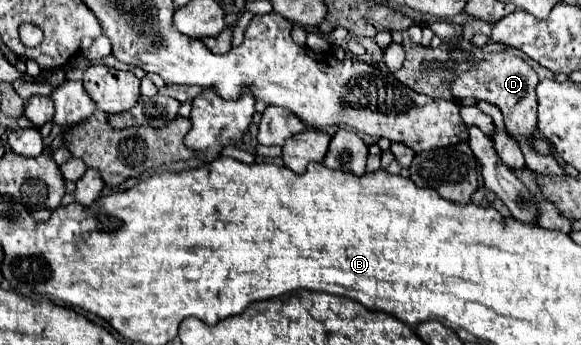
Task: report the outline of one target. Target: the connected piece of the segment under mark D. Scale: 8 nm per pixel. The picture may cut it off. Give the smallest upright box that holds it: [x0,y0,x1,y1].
[451,51,539,147]

